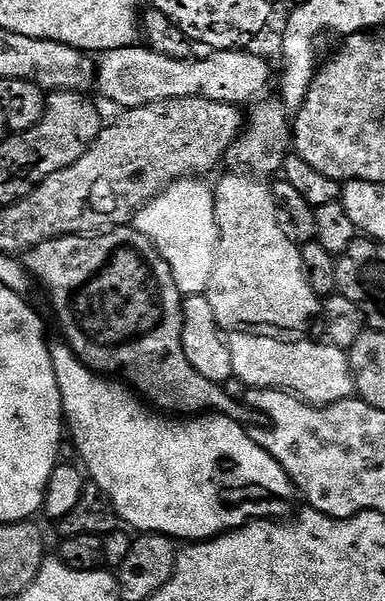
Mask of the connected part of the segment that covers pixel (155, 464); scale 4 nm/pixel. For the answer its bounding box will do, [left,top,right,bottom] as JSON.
[51,345,297,541]

